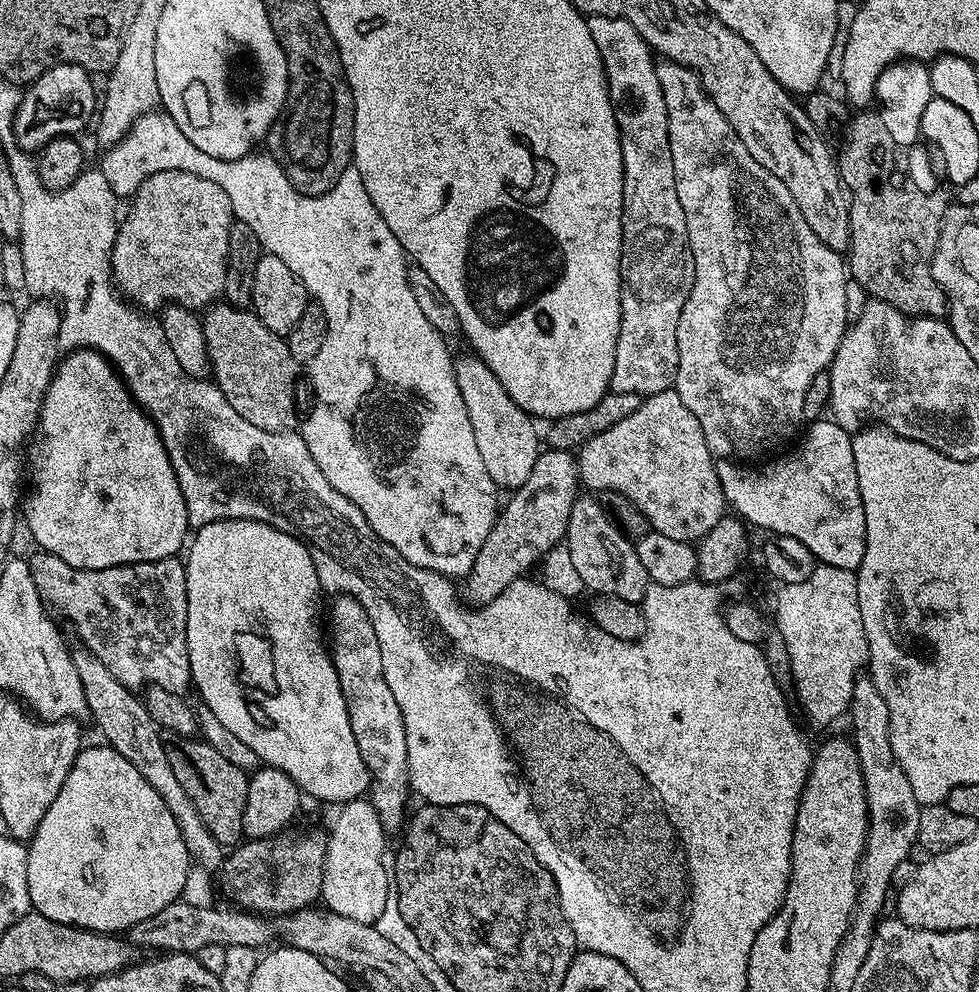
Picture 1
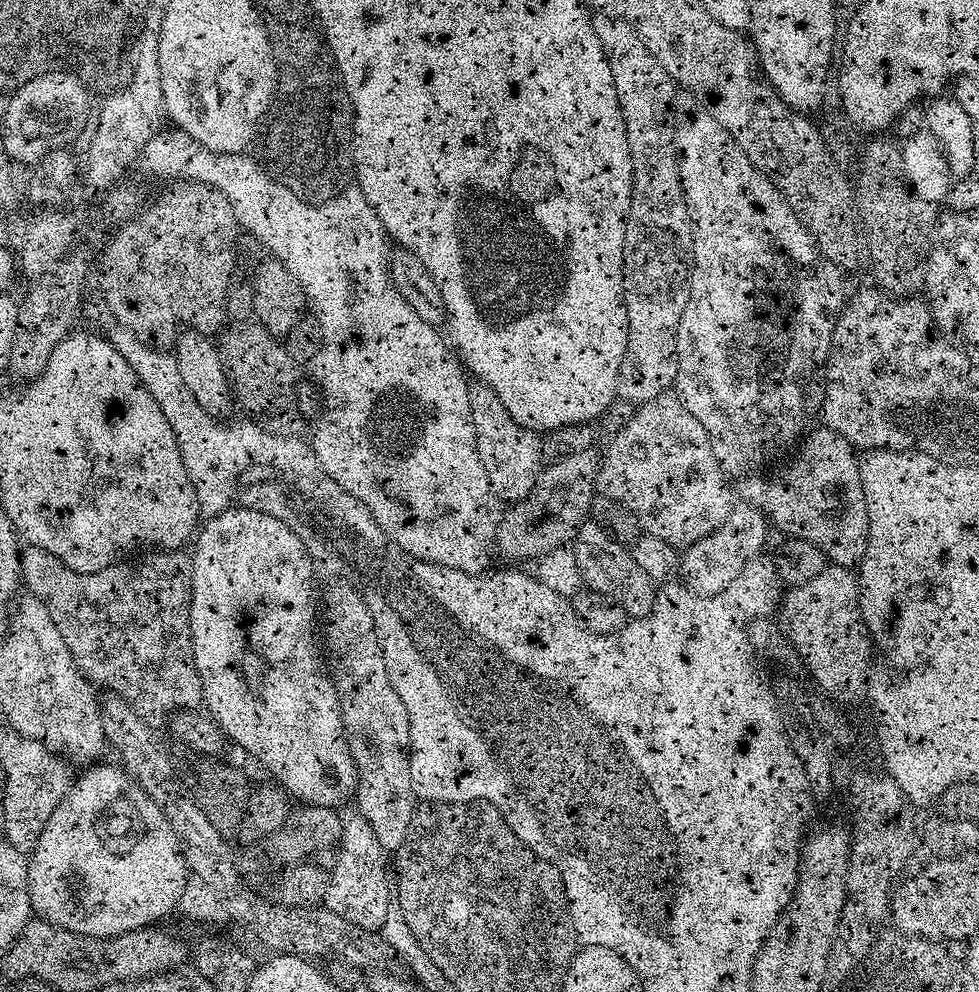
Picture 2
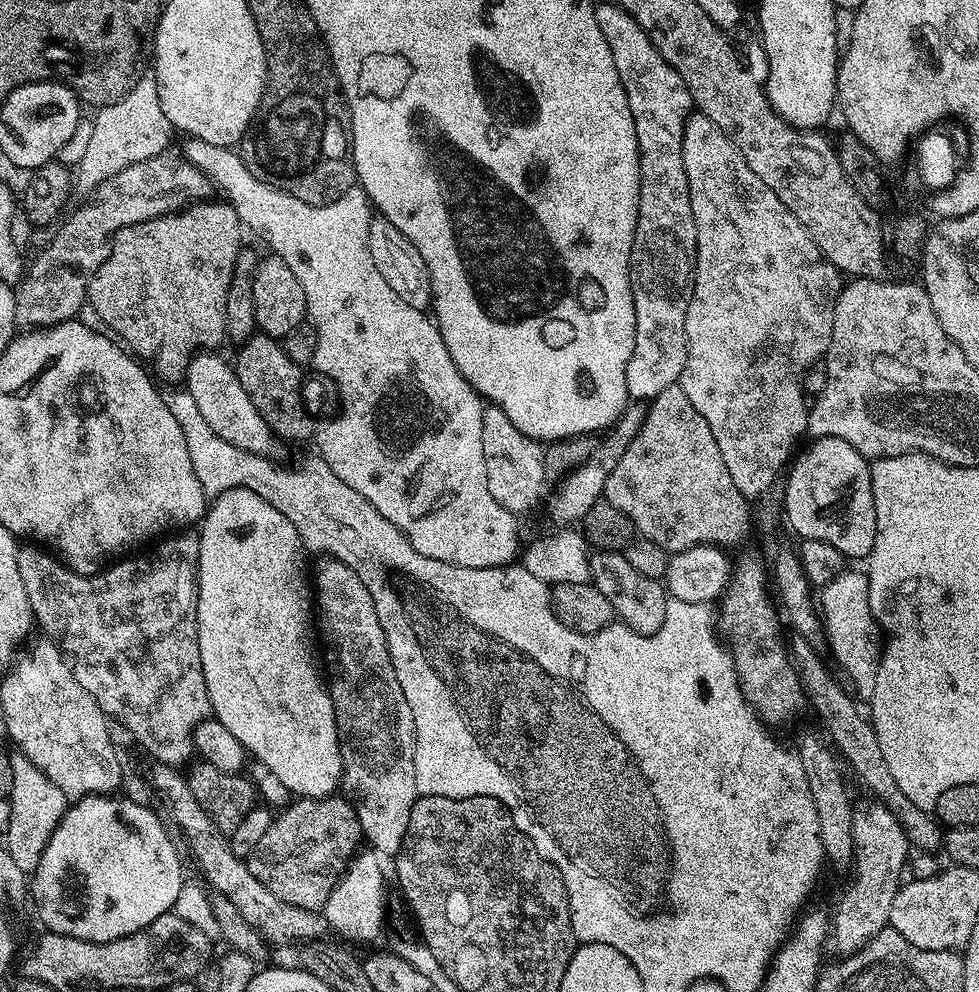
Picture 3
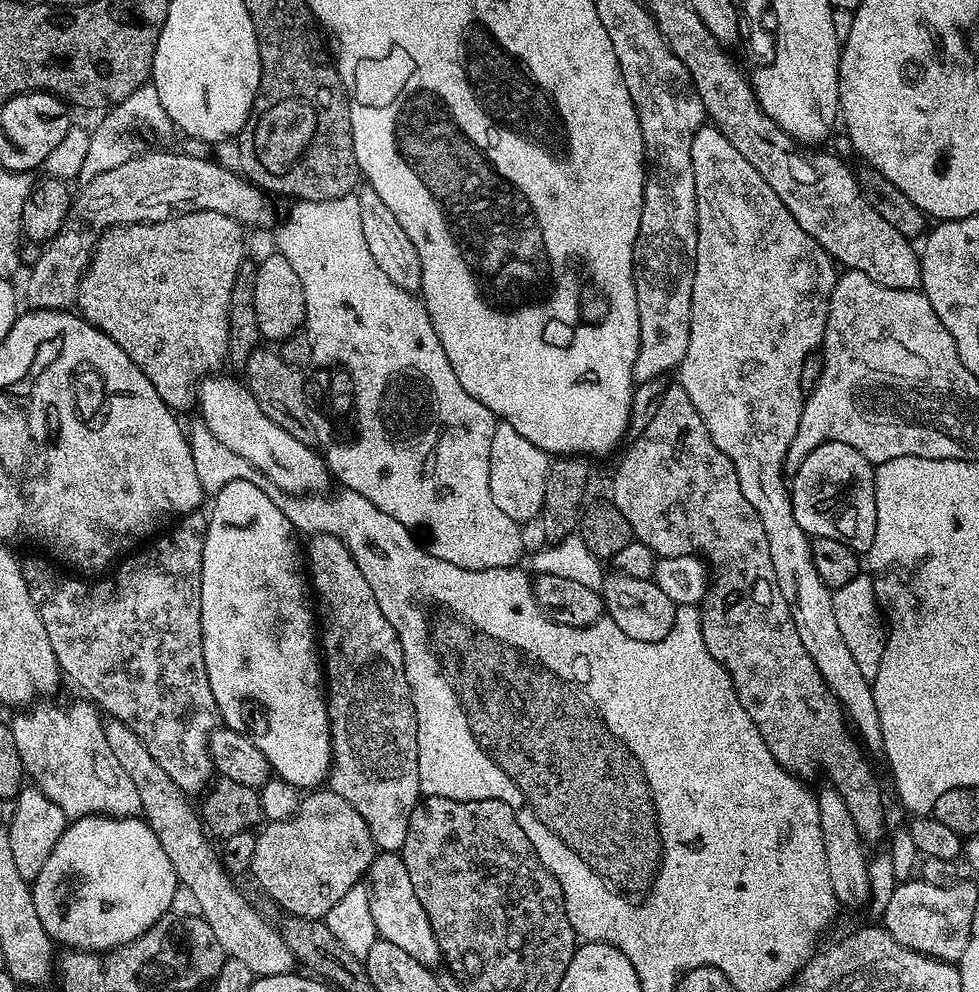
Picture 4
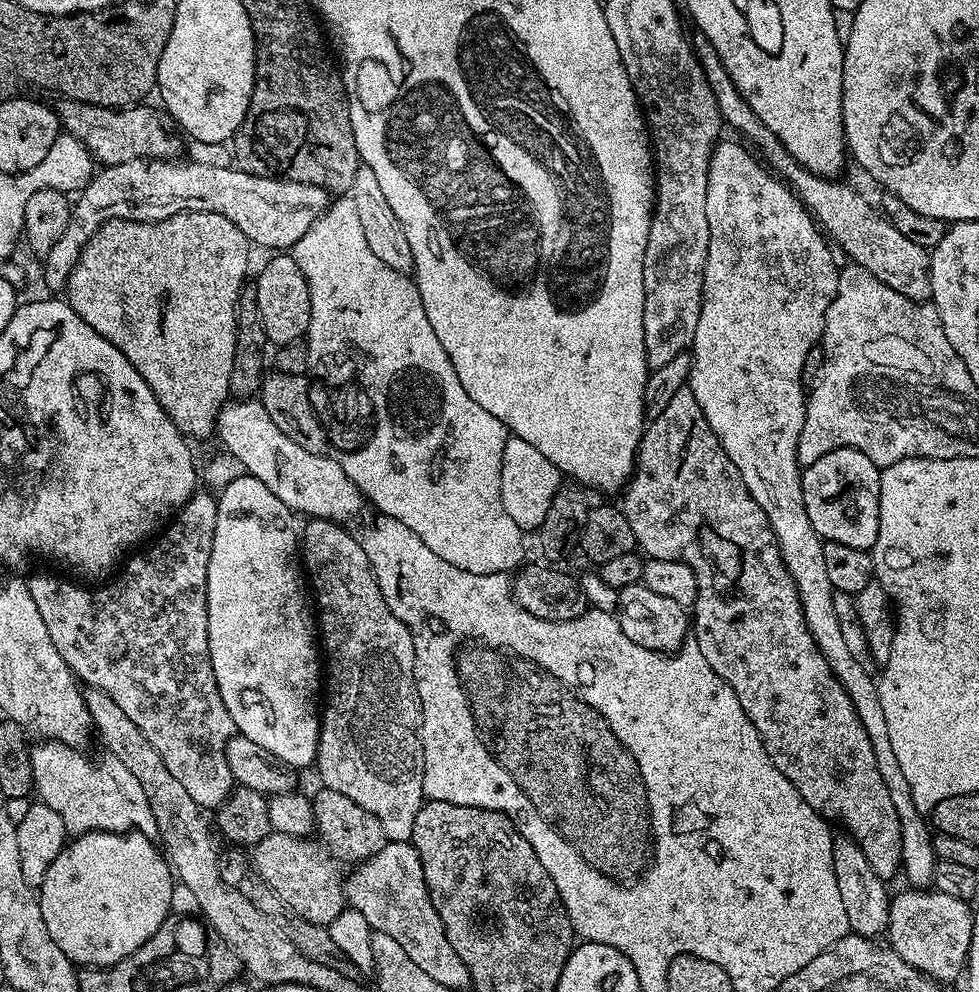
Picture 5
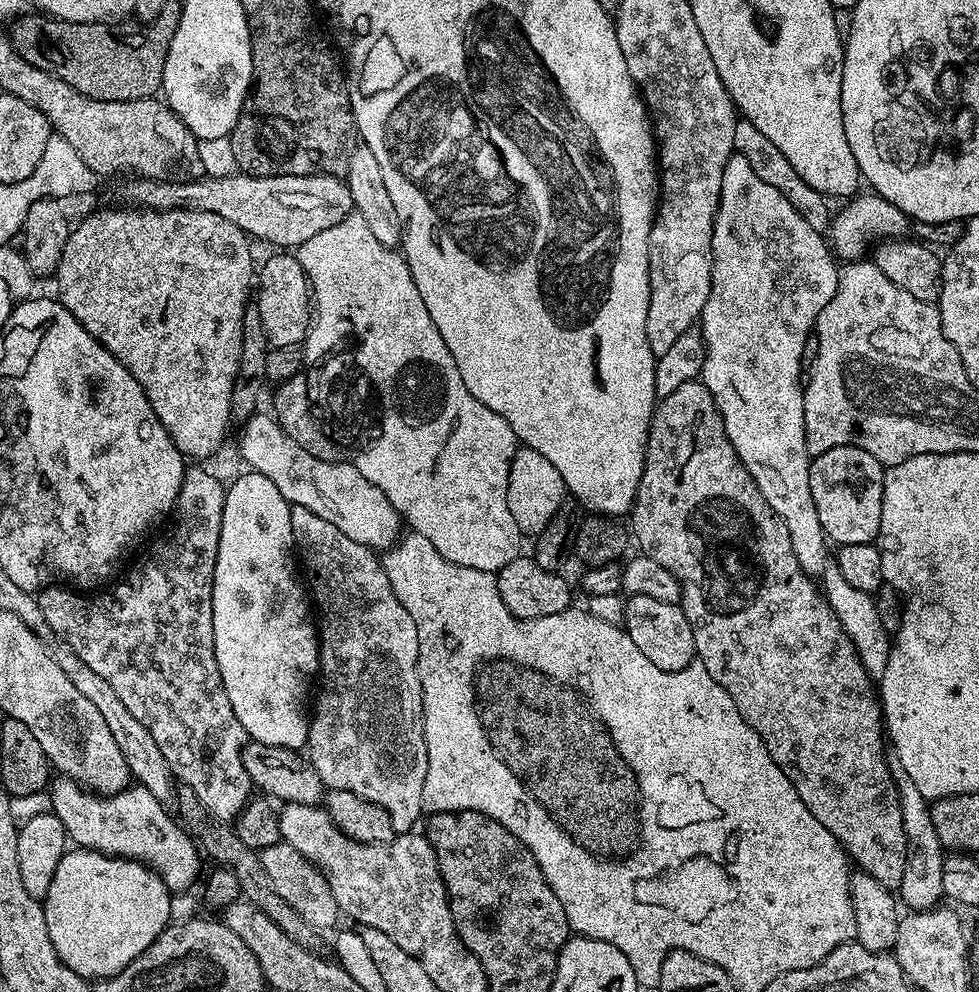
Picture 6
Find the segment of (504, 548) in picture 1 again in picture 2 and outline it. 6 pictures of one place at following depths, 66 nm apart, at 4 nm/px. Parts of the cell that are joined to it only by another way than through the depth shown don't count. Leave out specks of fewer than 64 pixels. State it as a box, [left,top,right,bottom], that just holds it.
[494,450,598,562]

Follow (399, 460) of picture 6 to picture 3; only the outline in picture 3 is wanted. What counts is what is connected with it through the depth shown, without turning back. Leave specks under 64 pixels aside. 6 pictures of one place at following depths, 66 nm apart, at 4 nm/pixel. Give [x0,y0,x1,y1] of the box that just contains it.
[182,138,522,568]

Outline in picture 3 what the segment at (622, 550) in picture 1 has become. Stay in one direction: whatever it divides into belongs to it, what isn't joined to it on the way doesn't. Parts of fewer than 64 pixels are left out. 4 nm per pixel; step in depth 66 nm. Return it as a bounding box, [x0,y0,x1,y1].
[589,550,669,636]

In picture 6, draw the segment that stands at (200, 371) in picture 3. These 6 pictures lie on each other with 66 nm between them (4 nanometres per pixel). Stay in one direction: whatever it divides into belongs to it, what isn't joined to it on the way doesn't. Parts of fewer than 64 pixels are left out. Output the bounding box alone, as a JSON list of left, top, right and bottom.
[240,414,402,550]

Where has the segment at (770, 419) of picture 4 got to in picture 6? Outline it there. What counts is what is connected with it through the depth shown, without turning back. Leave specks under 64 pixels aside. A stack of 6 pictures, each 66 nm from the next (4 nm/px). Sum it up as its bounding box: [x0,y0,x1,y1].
[698,154,946,910]

